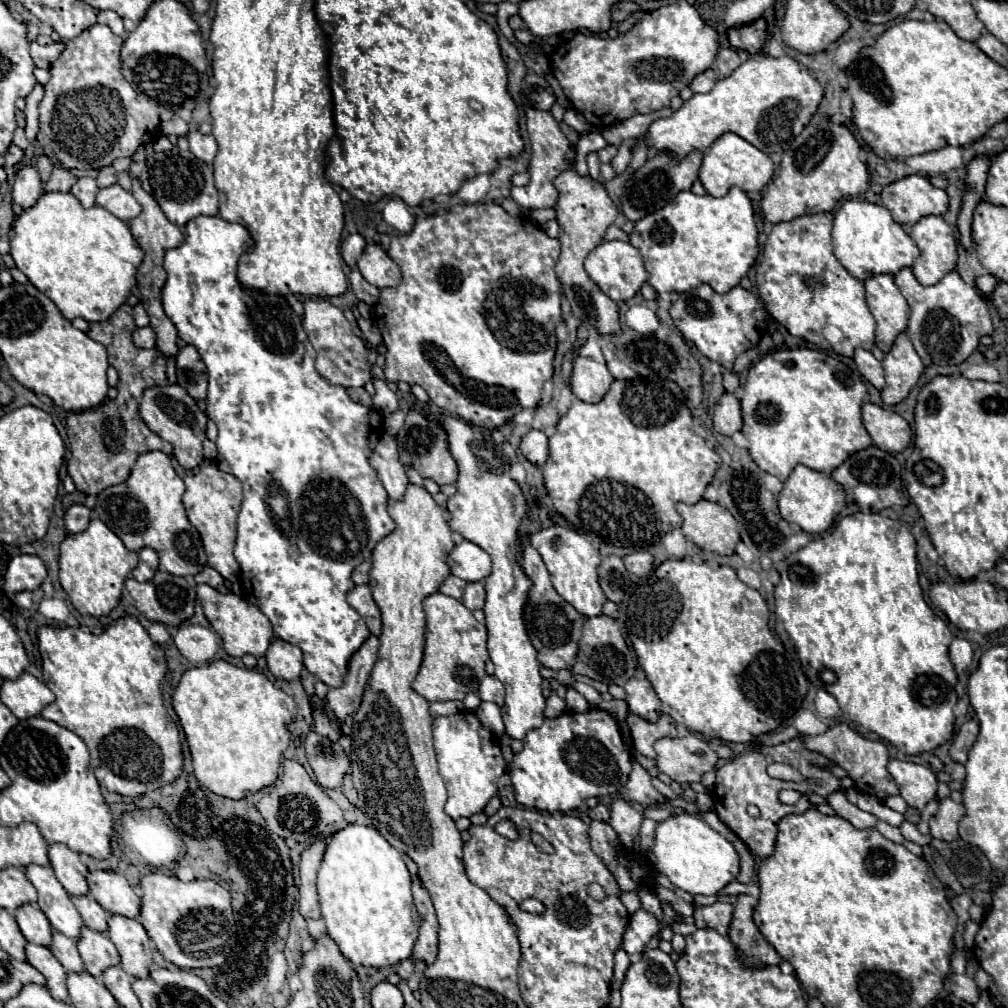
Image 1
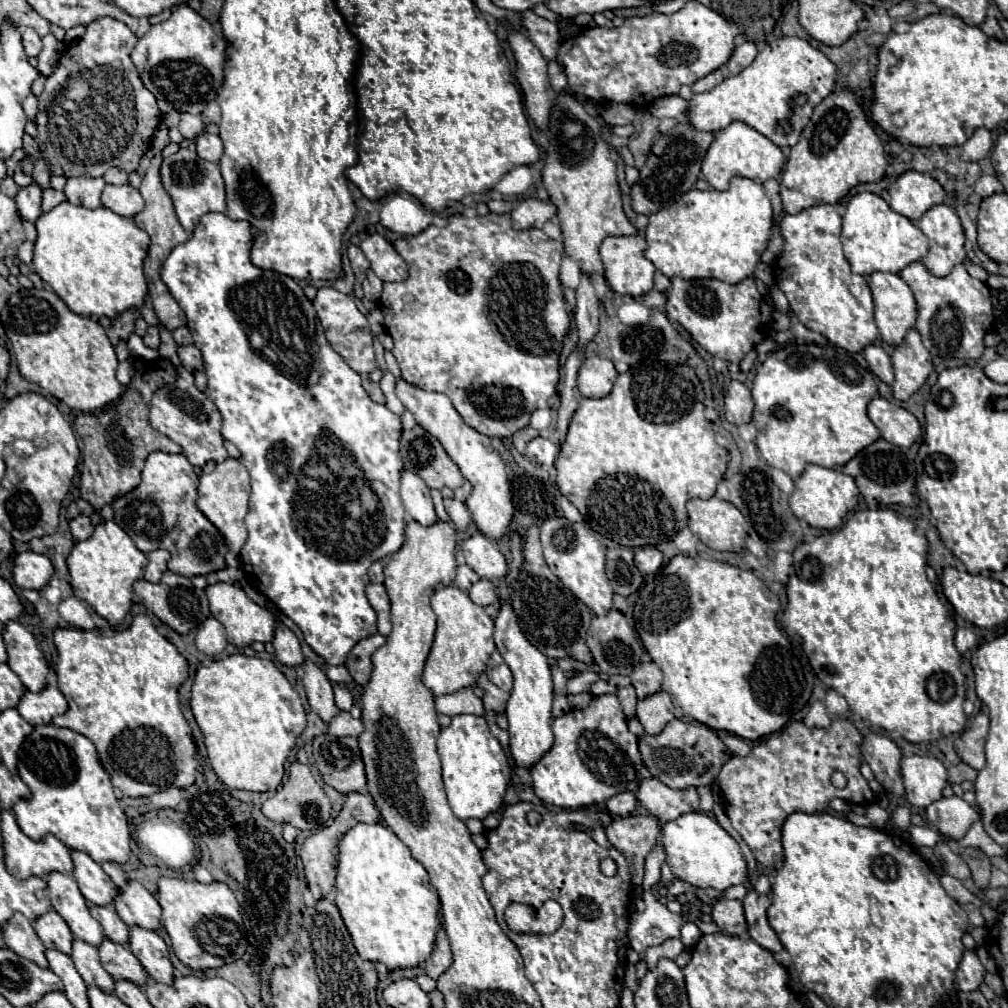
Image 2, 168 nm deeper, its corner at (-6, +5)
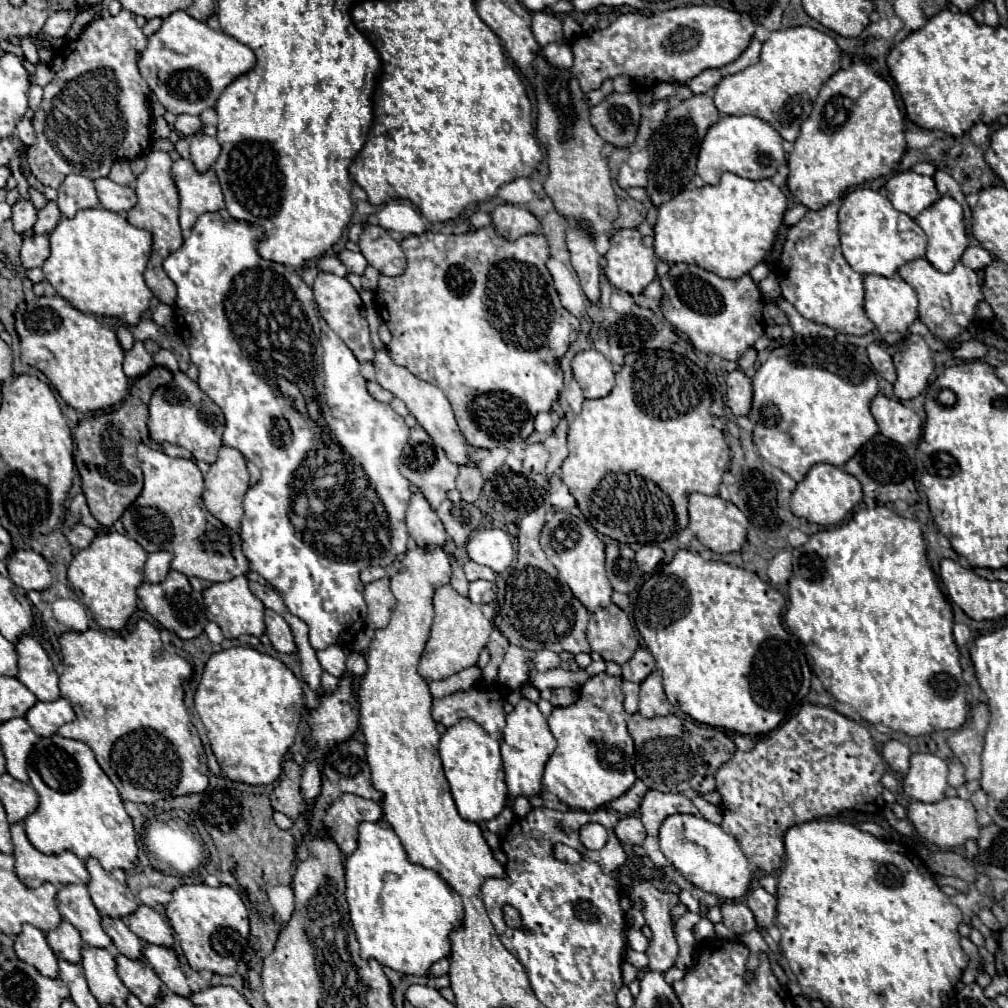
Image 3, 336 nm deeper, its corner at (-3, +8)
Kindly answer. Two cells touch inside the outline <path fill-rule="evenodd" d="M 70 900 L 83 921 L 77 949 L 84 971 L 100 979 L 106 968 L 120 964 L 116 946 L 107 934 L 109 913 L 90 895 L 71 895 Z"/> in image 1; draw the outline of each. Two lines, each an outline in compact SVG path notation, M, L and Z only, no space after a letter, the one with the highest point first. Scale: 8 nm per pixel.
M71 895L70 900L82 917L83 925L97 932L107 931L109 913L90 895Z
M83 925L77 940L77 949L84 971L97 979L100 979L106 968L120 964L120 956L107 931L97 932Z

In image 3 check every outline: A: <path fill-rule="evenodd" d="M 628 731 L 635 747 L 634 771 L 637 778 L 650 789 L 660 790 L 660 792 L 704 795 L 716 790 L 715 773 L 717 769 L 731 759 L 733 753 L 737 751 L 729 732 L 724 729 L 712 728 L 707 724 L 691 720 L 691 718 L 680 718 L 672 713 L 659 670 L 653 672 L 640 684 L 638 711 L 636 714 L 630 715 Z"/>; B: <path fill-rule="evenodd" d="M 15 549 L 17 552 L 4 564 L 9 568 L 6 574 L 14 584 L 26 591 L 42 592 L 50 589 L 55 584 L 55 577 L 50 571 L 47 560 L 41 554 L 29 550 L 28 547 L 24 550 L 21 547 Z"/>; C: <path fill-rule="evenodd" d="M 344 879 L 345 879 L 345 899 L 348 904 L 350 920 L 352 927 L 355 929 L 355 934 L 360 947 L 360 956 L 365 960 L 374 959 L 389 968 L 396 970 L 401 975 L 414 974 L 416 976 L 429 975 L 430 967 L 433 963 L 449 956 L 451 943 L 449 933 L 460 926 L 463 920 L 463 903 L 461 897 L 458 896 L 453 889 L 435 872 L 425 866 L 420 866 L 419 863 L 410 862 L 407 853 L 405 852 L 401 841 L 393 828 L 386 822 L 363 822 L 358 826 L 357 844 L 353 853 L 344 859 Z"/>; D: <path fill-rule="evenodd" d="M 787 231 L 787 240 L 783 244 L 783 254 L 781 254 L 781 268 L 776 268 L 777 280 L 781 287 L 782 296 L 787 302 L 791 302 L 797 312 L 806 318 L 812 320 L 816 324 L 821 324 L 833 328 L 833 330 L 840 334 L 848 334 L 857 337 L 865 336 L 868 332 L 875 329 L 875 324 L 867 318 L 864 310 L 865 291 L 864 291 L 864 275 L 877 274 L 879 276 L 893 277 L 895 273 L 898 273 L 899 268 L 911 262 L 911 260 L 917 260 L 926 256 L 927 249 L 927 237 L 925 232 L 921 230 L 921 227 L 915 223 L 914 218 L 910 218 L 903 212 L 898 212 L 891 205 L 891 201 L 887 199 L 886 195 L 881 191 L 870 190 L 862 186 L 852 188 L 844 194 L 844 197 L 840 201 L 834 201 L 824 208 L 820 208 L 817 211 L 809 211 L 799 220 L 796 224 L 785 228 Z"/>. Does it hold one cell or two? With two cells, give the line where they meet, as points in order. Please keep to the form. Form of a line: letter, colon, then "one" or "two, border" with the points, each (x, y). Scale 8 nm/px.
A: two, border (638, 711), (644, 718), (654, 718), (671, 713)
B: one
C: one
D: two, border (840, 201), (837, 210), (837, 225), (842, 256), (856, 271), (863, 275)

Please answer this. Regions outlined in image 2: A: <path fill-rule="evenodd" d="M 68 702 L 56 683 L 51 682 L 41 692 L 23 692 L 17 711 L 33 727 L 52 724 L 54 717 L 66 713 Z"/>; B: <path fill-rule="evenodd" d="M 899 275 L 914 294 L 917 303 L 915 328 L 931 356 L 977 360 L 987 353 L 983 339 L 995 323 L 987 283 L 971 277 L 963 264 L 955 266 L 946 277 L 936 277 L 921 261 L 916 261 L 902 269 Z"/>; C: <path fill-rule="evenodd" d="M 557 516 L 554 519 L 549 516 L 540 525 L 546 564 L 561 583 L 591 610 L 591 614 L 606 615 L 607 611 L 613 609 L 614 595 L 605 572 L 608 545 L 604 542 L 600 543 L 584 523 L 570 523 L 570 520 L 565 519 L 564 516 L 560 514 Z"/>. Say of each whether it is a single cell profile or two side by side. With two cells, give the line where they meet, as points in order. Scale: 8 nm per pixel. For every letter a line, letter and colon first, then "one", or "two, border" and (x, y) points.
A: one
B: one
C: one

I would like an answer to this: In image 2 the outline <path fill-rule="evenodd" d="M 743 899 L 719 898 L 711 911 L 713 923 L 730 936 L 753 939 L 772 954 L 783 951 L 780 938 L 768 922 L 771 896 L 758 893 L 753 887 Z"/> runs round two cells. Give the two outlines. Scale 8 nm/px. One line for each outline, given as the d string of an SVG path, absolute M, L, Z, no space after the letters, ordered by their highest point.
M753 887L749 889L743 899L748 937L772 954L783 951L780 938L768 922L767 911L771 905L771 896L758 893Z
M718 899L711 911L711 918L721 930L741 938L748 937L743 901Z

